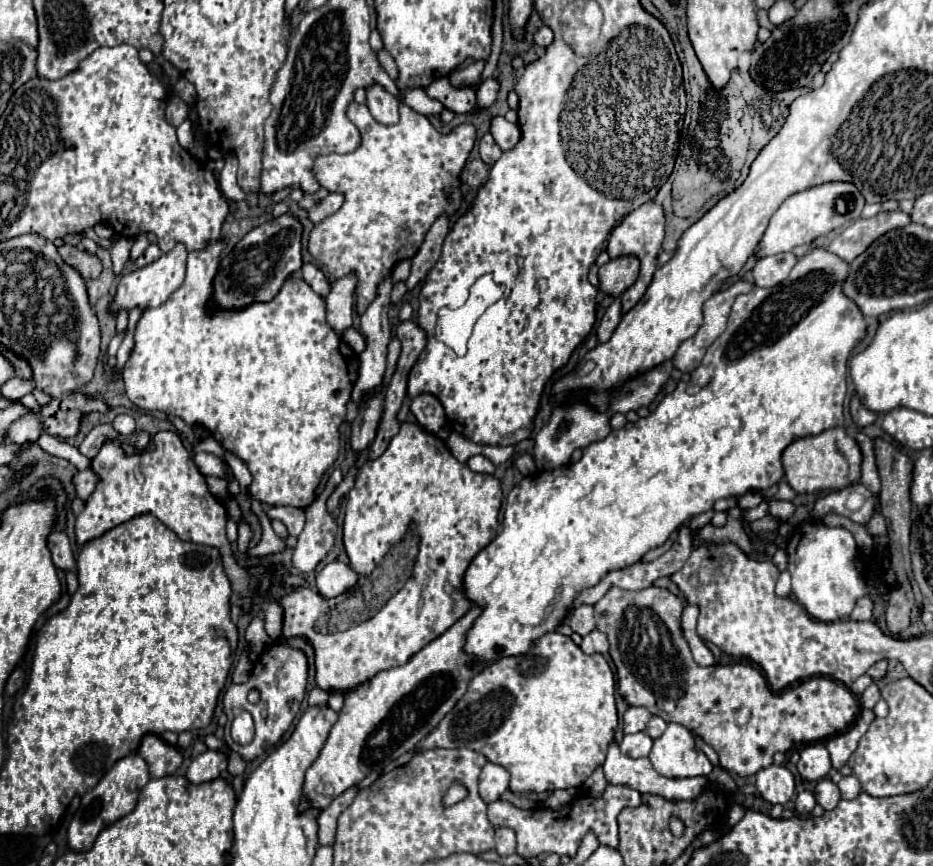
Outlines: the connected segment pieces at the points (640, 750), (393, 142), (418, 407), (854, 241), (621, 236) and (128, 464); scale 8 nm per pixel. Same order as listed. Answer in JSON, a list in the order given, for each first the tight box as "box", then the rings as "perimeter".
[{"box":[620,732,652,758],"perimeter":[[[636,732],[636,734],[626,734],[620,750],[622,754],[630,756],[630,758],[644,758],[650,754],[652,748],[652,738],[646,732]]]},{"box":[308,102,476,314],"perimeter":[[[350,102],[346,114],[348,118],[356,118],[356,126],[362,134],[362,146],[352,154],[318,156],[312,166],[312,172],[318,184],[328,192],[344,194],[344,204],[336,214],[324,218],[320,224],[312,228],[310,240],[308,240],[308,252],[336,280],[352,272],[356,274],[356,280],[358,280],[356,312],[358,314],[362,314],[370,306],[370,302],[378,296],[376,286],[390,274],[390,270],[400,260],[412,258],[418,252],[434,220],[442,214],[452,216],[460,208],[460,202],[462,202],[460,172],[476,140],[476,128],[472,124],[460,124],[450,134],[440,134],[426,116],[410,110],[402,102],[398,108],[400,108],[400,122],[394,126],[384,126],[380,122],[374,122],[372,114],[364,104]]]},{"box":[410,394,446,434],"perimeter":[[[418,394],[412,398],[412,404],[410,404],[410,410],[414,412],[418,424],[436,434],[444,424],[446,424],[446,414],[444,414],[444,408],[440,404],[440,400],[434,396],[434,394]]]},{"box":[828,210,910,262],"perimeter":[[[894,210],[894,212],[878,212],[874,218],[860,218],[852,222],[846,230],[842,230],[828,246],[828,250],[836,256],[840,256],[846,262],[852,262],[858,258],[876,238],[886,234],[888,230],[902,228],[910,224],[910,216]]]},{"box":[608,202,664,314],"perimeter":[[[646,202],[642,204],[640,208],[636,208],[634,212],[630,212],[622,224],[618,224],[612,234],[610,234],[610,240],[608,240],[608,254],[610,258],[618,258],[618,256],[638,256],[642,266],[640,266],[640,276],[638,280],[634,282],[634,286],[630,286],[622,296],[622,314],[626,314],[630,308],[634,308],[638,304],[638,300],[644,296],[648,284],[652,282],[652,274],[656,270],[656,258],[658,258],[658,250],[660,250],[660,244],[664,240],[664,210],[662,206],[654,204],[654,202]]]},{"box":[76,432,270,608],"perimeter":[[[158,432],[154,438],[154,450],[140,456],[126,456],[122,446],[102,446],[98,456],[92,460],[92,470],[100,476],[100,482],[86,502],[86,508],[76,518],[76,540],[82,546],[84,542],[102,536],[110,528],[152,512],[162,524],[166,524],[172,532],[176,532],[182,540],[208,544],[220,550],[224,558],[224,570],[232,582],[232,604],[242,608],[250,608],[252,588],[256,582],[262,582],[262,588],[270,584],[270,576],[264,568],[244,570],[230,556],[230,542],[226,540],[226,510],[224,506],[210,494],[204,476],[196,468],[194,460],[182,446],[180,438],[174,432]]]}]

